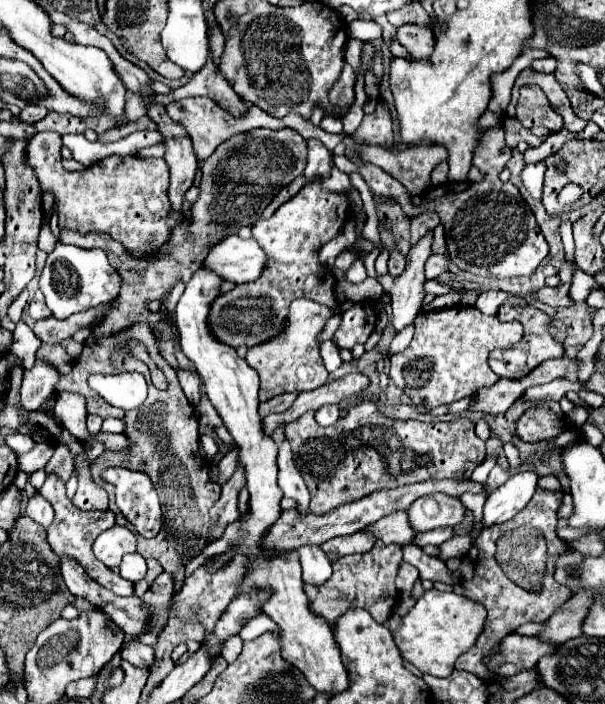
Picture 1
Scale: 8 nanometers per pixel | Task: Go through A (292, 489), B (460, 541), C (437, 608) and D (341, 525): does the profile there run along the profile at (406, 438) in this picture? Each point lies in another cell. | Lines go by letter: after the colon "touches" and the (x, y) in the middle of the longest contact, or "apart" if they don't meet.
A: touches (300, 473)
B: apart
C: apart
D: touches (388, 488)

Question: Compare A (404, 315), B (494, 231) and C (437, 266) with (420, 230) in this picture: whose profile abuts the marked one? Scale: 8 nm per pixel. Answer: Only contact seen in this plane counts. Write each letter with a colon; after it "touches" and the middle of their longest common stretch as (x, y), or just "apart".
A: touches (422, 237)
B: touches (427, 211)
C: apart

